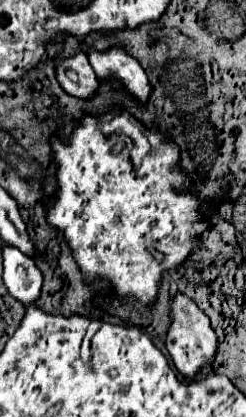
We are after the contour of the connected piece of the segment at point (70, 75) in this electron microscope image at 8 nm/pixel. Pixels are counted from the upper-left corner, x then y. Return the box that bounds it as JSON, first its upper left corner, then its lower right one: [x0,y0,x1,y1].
[57,53,99,99]

